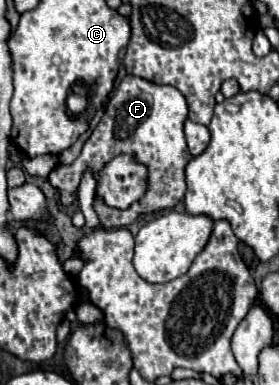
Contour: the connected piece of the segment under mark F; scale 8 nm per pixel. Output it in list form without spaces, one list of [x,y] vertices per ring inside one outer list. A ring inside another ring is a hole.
[[[126,75],[114,95],[110,97],[104,117],[92,131],[92,135],[84,141],[80,157],[70,165],[58,165],[48,175],[48,181],[54,189],[60,191],[60,203],[70,207],[78,199],[78,187],[84,171],[92,171],[96,179],[100,179],[100,171],[118,155],[134,155],[134,159],[148,167],[148,189],[140,201],[130,205],[128,209],[116,209],[104,203],[100,195],[94,195],[94,211],[100,217],[100,225],[104,229],[120,229],[130,227],[144,213],[172,209],[186,193],[184,183],[184,167],[192,159],[186,139],[184,139],[184,121],[188,117],[188,105],[182,93],[170,85],[154,85],[146,79]]]

